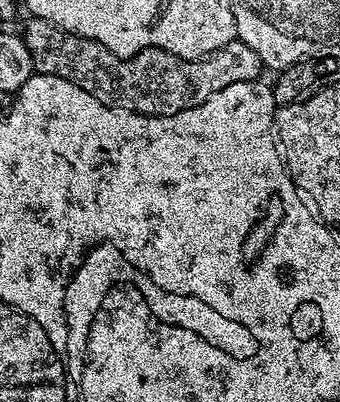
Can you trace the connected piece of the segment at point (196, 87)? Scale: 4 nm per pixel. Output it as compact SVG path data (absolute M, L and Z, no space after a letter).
M34 17L28 18L28 20L27 28L21 31L21 37L29 49L32 68L40 75L61 77L61 81L69 81L73 85L85 89L85 93L89 93L89 97L101 101L101 105L112 107L114 111L128 111L138 115L181 113L185 109L193 109L197 105L209 101L209 97L213 97L213 93L221 93L221 89L226 89L229 85L237 85L237 81L254 83L262 76L259 74L264 74L265 71L261 57L257 57L257 53L253 53L253 49L249 49L249 45L245 45L238 37L228 41L221 49L213 49L213 53L196 59L168 55L165 49L156 47L150 47L148 51L142 51L128 59L122 59L109 49L105 49L105 45L81 37L77 33L69 33L55 23Z

